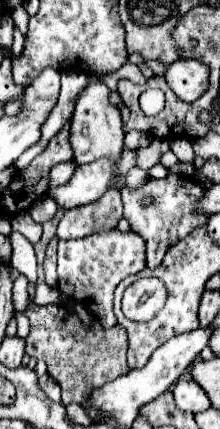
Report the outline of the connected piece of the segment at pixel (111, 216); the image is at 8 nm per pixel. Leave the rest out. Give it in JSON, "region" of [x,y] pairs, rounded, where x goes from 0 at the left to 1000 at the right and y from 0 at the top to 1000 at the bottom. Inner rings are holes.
{"region":[[[505,438],[450,466],[368,480],[359,490],[305,490],[268,517],[259,555],[377,555],[432,541],[495,541],[532,531],[532,517],[559,508],[559,471],[541,438]]]}

